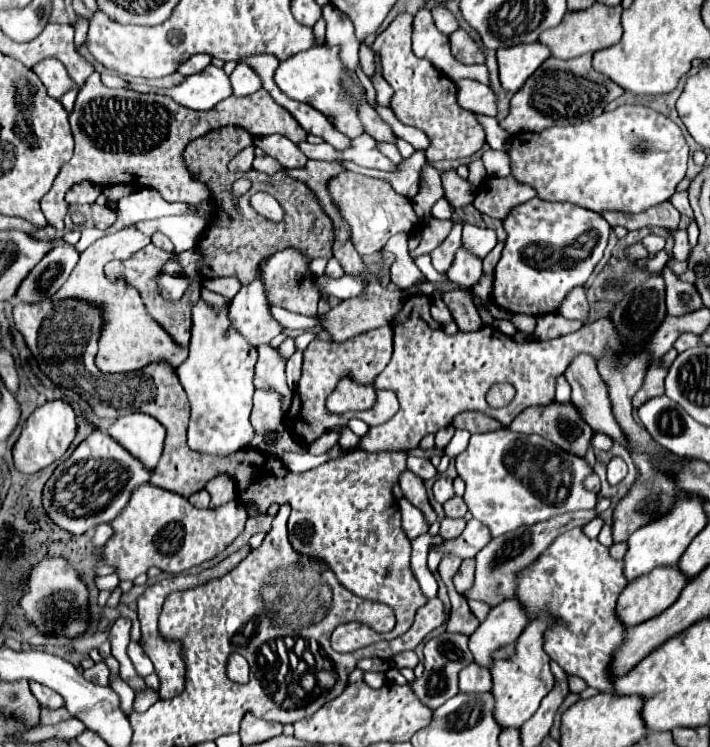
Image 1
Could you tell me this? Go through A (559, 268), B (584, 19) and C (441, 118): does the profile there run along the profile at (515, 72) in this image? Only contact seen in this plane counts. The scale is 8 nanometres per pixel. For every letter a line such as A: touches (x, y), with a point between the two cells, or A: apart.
A: apart
B: touches (545, 45)
C: apart

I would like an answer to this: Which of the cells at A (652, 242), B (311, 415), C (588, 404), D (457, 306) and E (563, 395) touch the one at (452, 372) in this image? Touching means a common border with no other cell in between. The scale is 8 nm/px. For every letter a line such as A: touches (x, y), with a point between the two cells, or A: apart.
A: apart
B: touches (357, 380)
C: touches (576, 355)
D: touches (471, 330)
E: touches (554, 383)

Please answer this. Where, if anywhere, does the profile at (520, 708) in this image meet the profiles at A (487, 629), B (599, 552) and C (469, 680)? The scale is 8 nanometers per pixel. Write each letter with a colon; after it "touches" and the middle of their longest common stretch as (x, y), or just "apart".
A: touches (521, 632)
B: touches (544, 631)
C: touches (491, 680)

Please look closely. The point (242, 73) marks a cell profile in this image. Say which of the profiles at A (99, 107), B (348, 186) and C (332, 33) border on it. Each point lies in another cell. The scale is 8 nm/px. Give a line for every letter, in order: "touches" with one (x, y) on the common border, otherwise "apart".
A: touches (246, 95)
B: apart
C: apart

